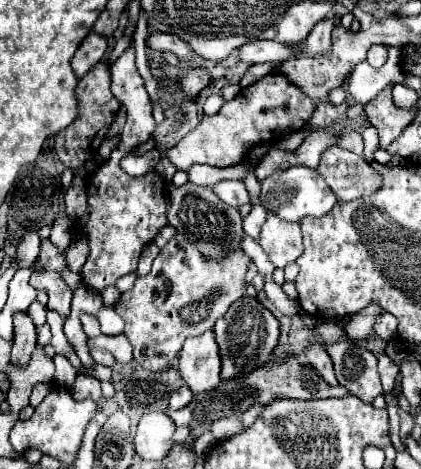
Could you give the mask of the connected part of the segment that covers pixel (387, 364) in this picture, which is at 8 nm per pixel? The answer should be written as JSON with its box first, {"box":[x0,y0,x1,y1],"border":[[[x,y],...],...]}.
{"box":[378,353,399,393],"border":[[[383,353],[378,355],[378,373],[381,375],[381,383],[383,383],[383,393],[391,393],[395,387],[395,379],[399,375],[399,367]]]}

